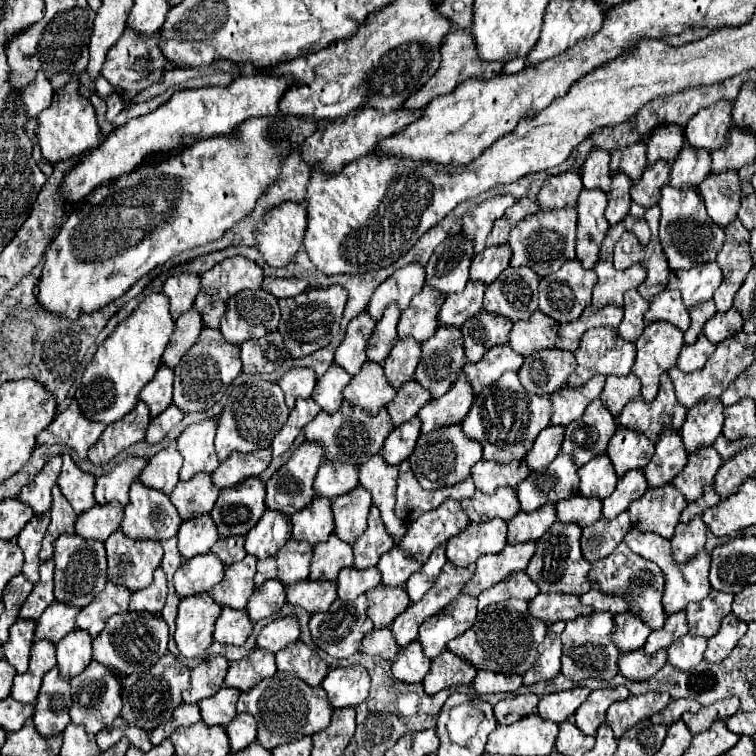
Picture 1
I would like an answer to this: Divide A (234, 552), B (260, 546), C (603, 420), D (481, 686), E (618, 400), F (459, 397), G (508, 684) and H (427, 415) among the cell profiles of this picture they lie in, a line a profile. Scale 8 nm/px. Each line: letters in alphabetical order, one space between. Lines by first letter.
A
B
C
D G
E
F H

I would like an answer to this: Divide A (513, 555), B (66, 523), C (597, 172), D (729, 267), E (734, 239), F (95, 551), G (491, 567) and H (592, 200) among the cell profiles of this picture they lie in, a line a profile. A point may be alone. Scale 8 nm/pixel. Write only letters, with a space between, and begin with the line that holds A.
A G
B
C
D E
F
H

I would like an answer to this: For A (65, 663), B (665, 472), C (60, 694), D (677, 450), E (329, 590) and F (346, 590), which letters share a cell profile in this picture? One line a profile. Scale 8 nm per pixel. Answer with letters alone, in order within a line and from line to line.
A
B D
C
E
F

